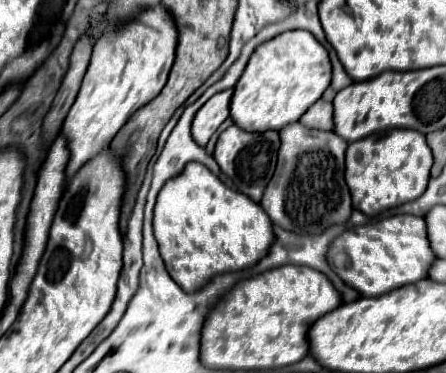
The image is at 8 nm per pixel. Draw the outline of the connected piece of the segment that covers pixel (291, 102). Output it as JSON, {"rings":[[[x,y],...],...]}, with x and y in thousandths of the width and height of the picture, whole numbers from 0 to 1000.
{"rings":[[[648,80],[585,118],[527,231],[518,316],[554,354],[630,349],[688,300],[742,225],[742,166],[733,134],[688,80]]]}

